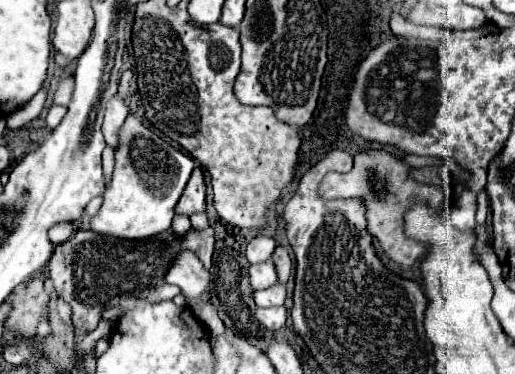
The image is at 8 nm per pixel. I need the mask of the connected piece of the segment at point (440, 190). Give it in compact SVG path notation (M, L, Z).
M365 150L355 154L353 170L347 174L327 174L321 182L321 194L335 194L337 198L357 198L365 206L367 234L379 244L385 256L395 262L399 268L407 270L415 264L417 258L425 256L429 246L417 242L405 234L405 212L421 202L437 210L441 216L449 216L455 208L455 196L449 188L441 184L425 184L411 178L411 166L405 162L405 156L395 150Z

